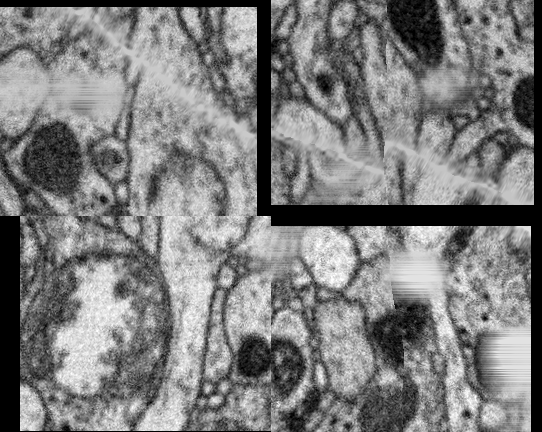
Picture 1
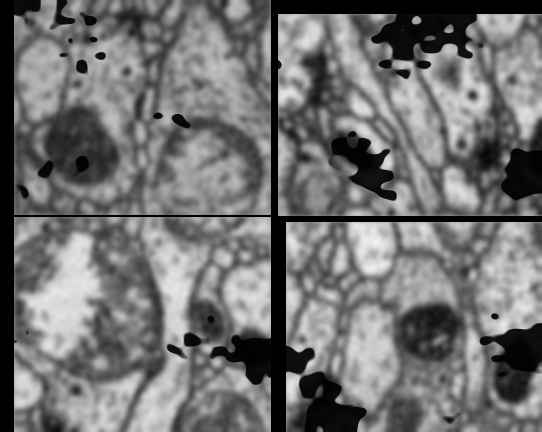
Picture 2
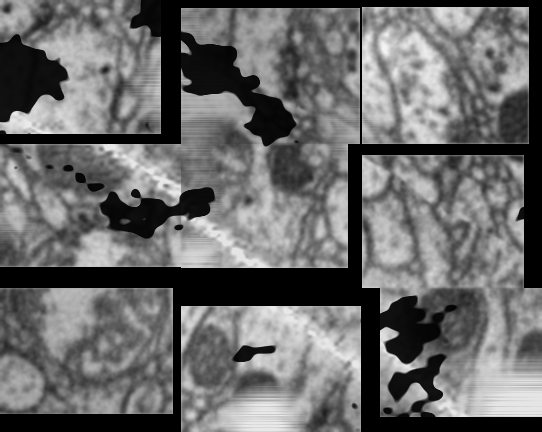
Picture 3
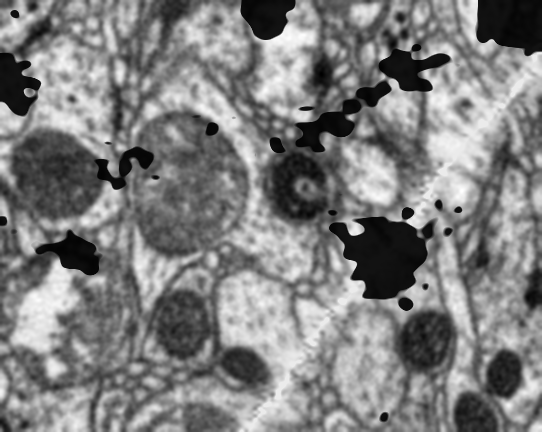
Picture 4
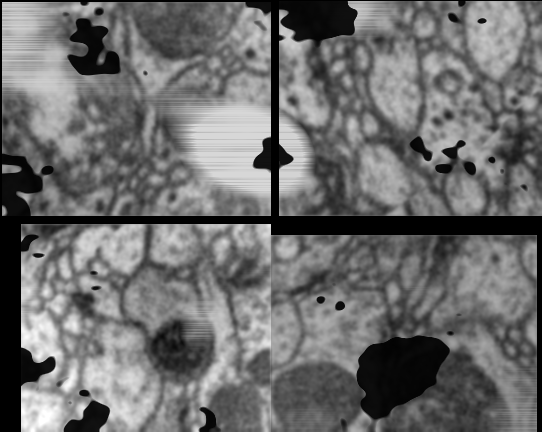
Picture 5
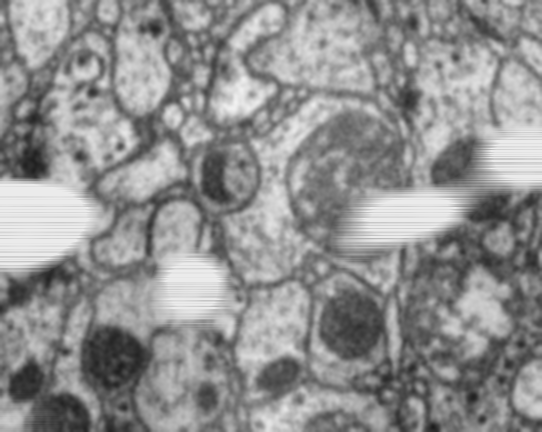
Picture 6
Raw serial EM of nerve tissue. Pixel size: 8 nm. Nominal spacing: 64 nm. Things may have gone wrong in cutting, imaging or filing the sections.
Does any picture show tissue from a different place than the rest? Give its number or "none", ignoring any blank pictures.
none

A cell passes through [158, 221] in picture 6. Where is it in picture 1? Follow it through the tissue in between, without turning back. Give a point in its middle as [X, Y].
[330, 254]

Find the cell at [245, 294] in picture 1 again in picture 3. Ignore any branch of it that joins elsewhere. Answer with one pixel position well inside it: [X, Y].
[271, 334]

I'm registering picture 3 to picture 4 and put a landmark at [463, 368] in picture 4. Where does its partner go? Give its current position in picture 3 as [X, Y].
[491, 358]

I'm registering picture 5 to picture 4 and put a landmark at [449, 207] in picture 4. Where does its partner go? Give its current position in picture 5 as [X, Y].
[462, 200]

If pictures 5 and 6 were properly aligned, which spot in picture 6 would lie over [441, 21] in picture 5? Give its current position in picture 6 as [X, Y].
[96, 2]

